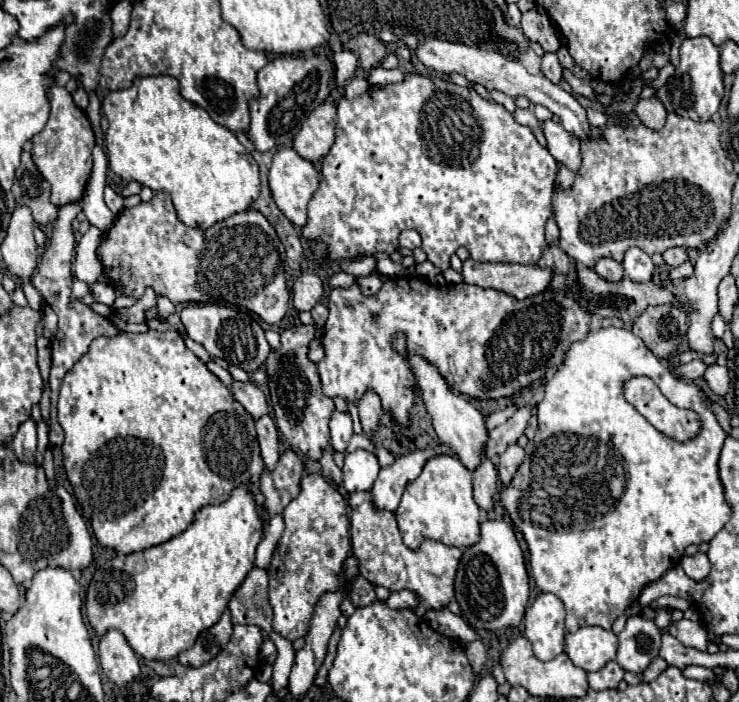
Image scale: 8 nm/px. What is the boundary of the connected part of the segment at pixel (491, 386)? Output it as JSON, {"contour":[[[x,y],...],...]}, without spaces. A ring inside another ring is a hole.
{"contour":[[[554,240],[544,248],[542,258],[536,262],[540,268],[552,270],[550,286],[534,296],[518,300],[494,288],[480,288],[470,284],[444,284],[432,286],[428,280],[420,276],[400,276],[400,278],[386,278],[382,276],[382,288],[374,296],[364,296],[358,284],[350,288],[336,288],[328,294],[328,320],[324,324],[322,348],[324,358],[316,364],[322,392],[328,398],[342,396],[348,402],[360,402],[360,398],[372,390],[380,396],[384,412],[392,414],[394,424],[404,430],[410,426],[410,410],[416,402],[414,390],[418,390],[412,368],[408,364],[408,356],[420,356],[432,366],[438,368],[446,384],[470,398],[480,400],[498,400],[508,398],[524,390],[526,386],[538,382],[548,372],[554,372],[558,364],[562,364],[564,354],[568,348],[584,340],[590,332],[590,312],[586,310],[586,294],[578,288],[576,264],[570,256],[560,248],[560,242]],[[584,296],[584,306],[578,300]],[[402,334],[406,338],[406,354],[394,350],[394,336]]]}

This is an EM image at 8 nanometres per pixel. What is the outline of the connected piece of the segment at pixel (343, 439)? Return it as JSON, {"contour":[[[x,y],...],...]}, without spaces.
{"contour":[[[334,412],[332,420],[330,420],[330,444],[334,448],[334,452],[346,452],[346,446],[352,438],[352,420],[350,414],[342,414],[342,412]]]}

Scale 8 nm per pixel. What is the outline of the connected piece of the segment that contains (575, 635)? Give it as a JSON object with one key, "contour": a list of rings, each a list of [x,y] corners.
{"contour":[[[584,626],[566,634],[566,654],[578,668],[586,672],[596,672],[614,660],[616,648],[616,634],[598,626]]]}

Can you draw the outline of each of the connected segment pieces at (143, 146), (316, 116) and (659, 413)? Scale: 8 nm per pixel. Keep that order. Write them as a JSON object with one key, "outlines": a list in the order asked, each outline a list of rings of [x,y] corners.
{"outlines":[[[[174,76],[136,78],[130,88],[110,92],[102,102],[102,112],[110,122],[106,132],[106,154],[110,170],[124,182],[136,180],[138,184],[144,184],[152,190],[166,192],[176,208],[178,218],[184,224],[206,230],[232,214],[248,210],[258,198],[260,178],[258,164],[252,154],[238,142],[236,134],[232,134],[222,124],[216,124],[204,108],[184,100]]],[[[324,102],[312,110],[312,114],[302,124],[300,132],[294,136],[294,150],[310,160],[318,162],[328,154],[328,148],[334,144],[336,130],[336,106],[332,102]]],[[[632,376],[624,382],[624,398],[660,432],[678,442],[694,438],[700,432],[700,418],[692,410],[670,404],[660,388],[648,376]]]]}

